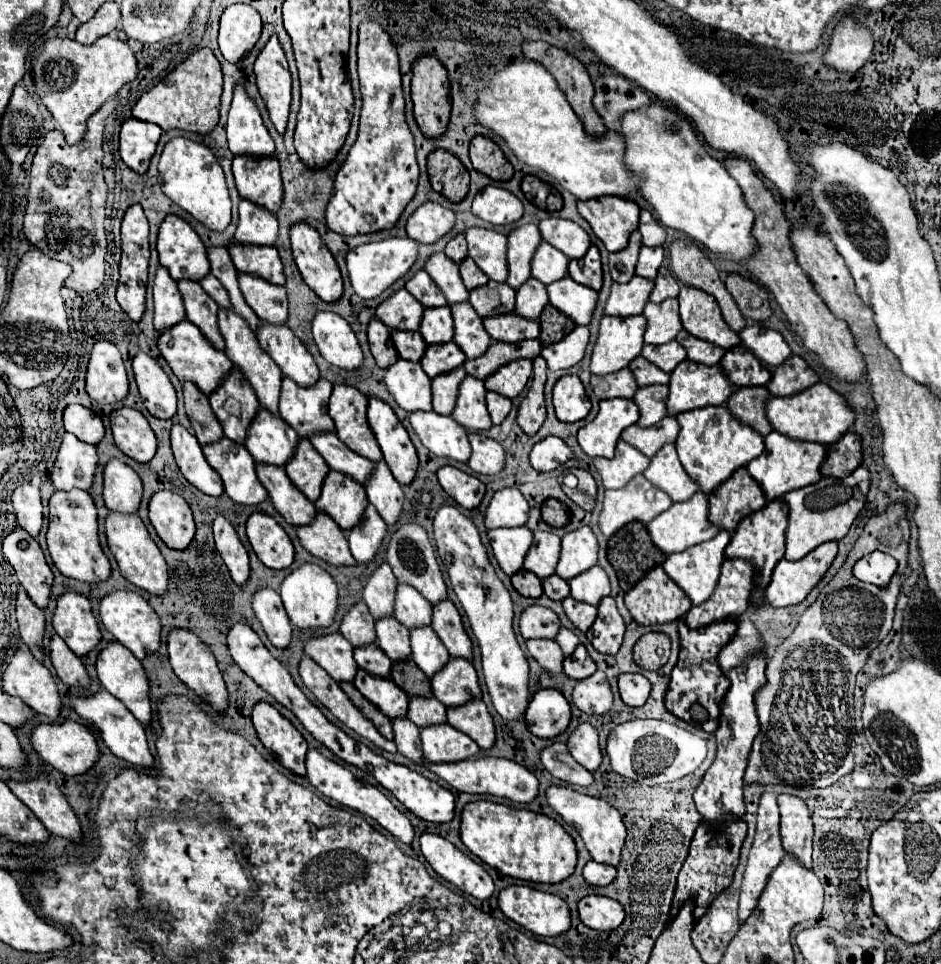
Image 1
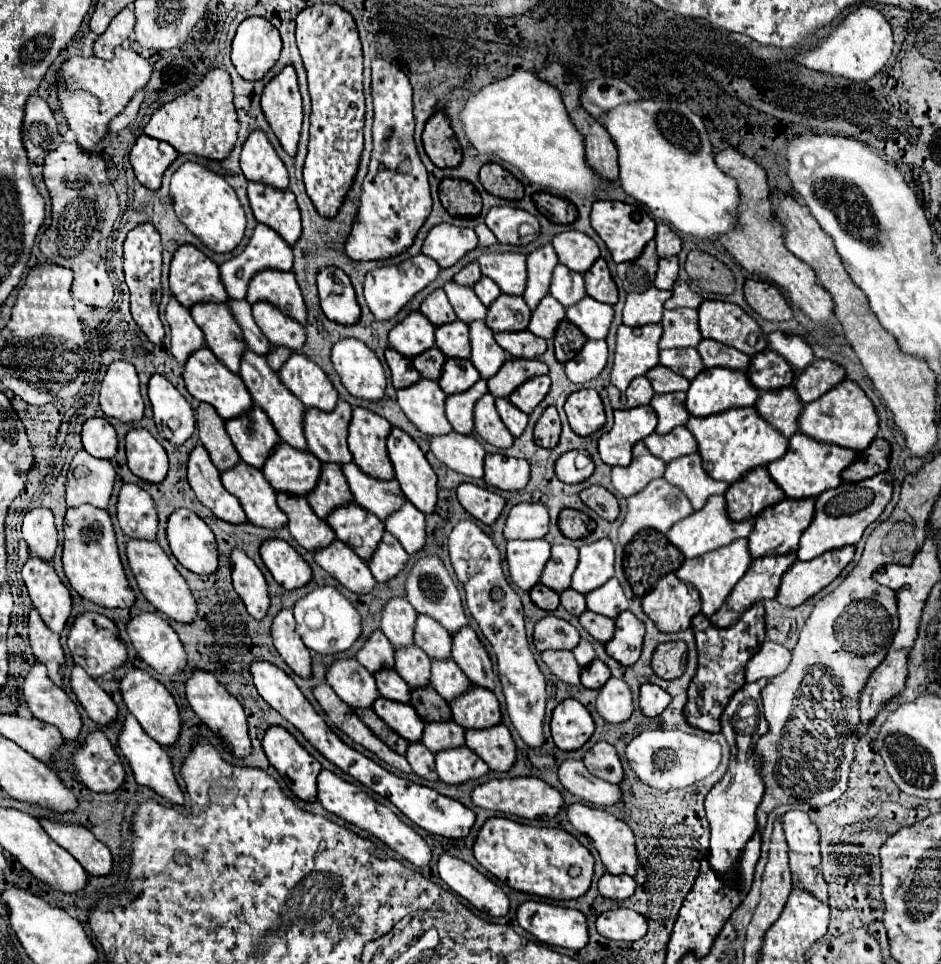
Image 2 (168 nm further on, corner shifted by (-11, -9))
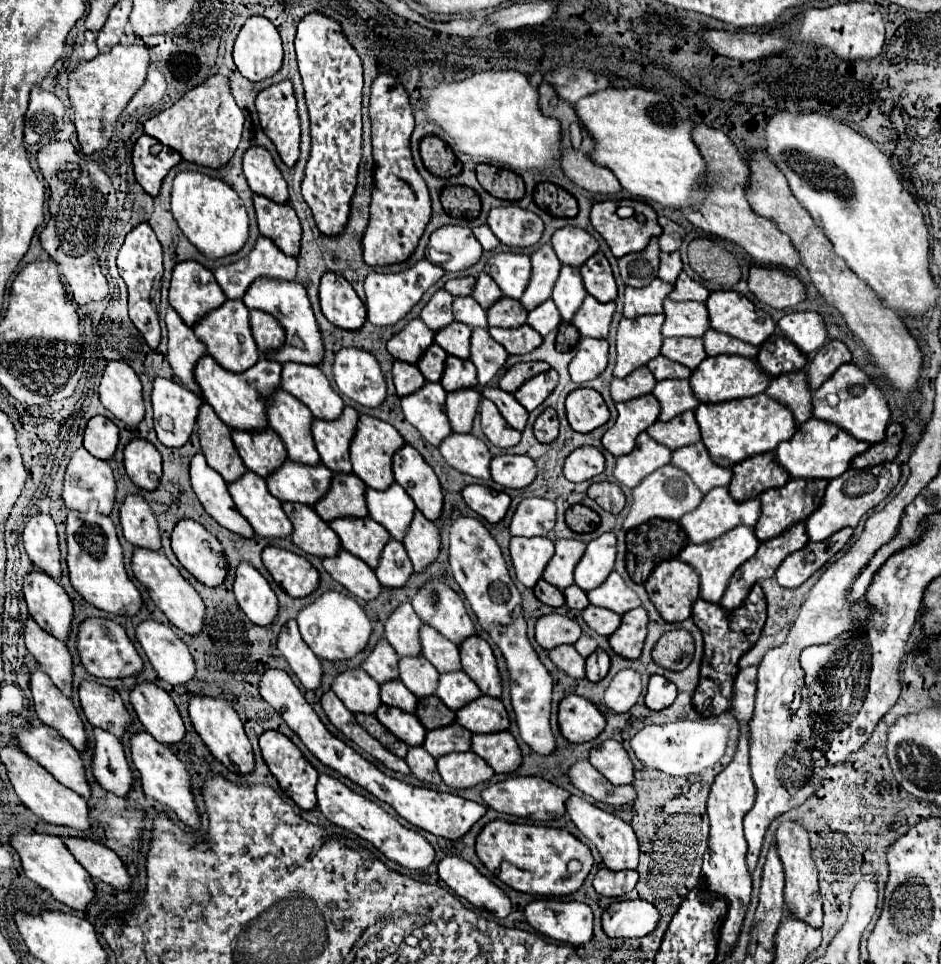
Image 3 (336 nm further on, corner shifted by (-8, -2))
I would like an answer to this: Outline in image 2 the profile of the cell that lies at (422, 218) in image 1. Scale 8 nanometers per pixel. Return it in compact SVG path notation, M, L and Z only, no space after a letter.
M438 224L426 236L422 254L434 258L440 268L450 268L458 264L476 246L478 246L478 236L472 228Z

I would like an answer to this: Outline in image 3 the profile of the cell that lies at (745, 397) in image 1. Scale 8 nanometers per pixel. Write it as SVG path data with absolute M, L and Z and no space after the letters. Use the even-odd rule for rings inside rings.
M805 369L797 373L793 371L789 375L773 377L765 395L785 405L793 413L793 419L799 425L811 417L811 391L805 383ZM801 381L803 381L803 389L801 389Z

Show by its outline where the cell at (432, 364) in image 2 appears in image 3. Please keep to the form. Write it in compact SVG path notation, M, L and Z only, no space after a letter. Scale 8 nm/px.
M433 343L421 355L421 359L417 361L417 367L427 381L439 381L441 373L443 373L443 367L445 367L445 359L447 359L447 353L437 343Z

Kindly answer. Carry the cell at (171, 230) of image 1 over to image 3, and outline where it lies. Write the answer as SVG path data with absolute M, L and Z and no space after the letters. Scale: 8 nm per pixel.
M181 261L175 265L169 287L169 303L181 319L185 319L185 323L197 323L197 319L219 307L225 299L227 297L217 285L211 269L197 261Z

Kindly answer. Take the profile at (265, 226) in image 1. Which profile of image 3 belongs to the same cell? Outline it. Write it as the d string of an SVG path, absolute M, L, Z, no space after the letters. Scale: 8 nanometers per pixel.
M259 235L255 247L239 261L235 261L233 265L221 265L215 269L215 279L221 285L223 293L227 299L241 299L247 291L247 287L259 279L259 277L275 277L275 279L283 279L283 281L293 281L297 273L297 259L293 255L285 255L281 253L281 249L265 235Z

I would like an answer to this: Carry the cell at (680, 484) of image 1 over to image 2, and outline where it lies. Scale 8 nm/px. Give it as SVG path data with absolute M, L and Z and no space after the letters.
M698 452L672 460L666 466L664 478L690 498L694 510L700 510L706 504L706 498L710 498L712 494L724 494L730 486L708 476L708 472L702 468L702 458Z

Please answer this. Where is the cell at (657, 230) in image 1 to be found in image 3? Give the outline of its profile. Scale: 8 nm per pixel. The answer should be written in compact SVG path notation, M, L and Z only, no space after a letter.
M659 217L659 225L663 227L663 233L659 237L659 247L661 251L665 253L673 253L681 247L683 243L683 237L685 237L685 229L681 225L677 225L675 221L671 219L665 219L665 217Z

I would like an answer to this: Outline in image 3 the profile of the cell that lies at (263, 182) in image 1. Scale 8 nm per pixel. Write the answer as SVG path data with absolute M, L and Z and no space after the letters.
M253 195L259 231L275 241L275 245L287 253L297 255L301 241L301 225L295 209L289 203L273 203L263 195Z

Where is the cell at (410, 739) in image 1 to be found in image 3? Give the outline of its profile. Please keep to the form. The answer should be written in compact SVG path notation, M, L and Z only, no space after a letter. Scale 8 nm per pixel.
M409 747L405 761L417 779L425 783L435 783L435 785L441 783L441 775L437 773L435 759L423 747Z

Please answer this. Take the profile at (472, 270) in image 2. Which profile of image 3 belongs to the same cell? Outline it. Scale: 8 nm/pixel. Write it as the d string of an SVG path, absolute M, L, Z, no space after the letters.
M473 275L449 279L449 281L445 283L445 289L447 289L451 295L471 295L471 293L473 293L473 287L475 287L475 277L473 277Z

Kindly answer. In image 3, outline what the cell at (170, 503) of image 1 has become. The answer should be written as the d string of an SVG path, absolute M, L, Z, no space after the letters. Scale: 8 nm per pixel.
M181 519L171 533L171 547L179 563L201 583L213 587L225 581L227 563L223 547L199 521Z

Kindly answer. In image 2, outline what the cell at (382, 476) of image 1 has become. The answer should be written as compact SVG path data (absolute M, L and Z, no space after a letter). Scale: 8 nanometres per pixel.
M406 502L396 514L386 520L386 530L402 544L410 556L420 552L426 544L424 514L412 502Z

